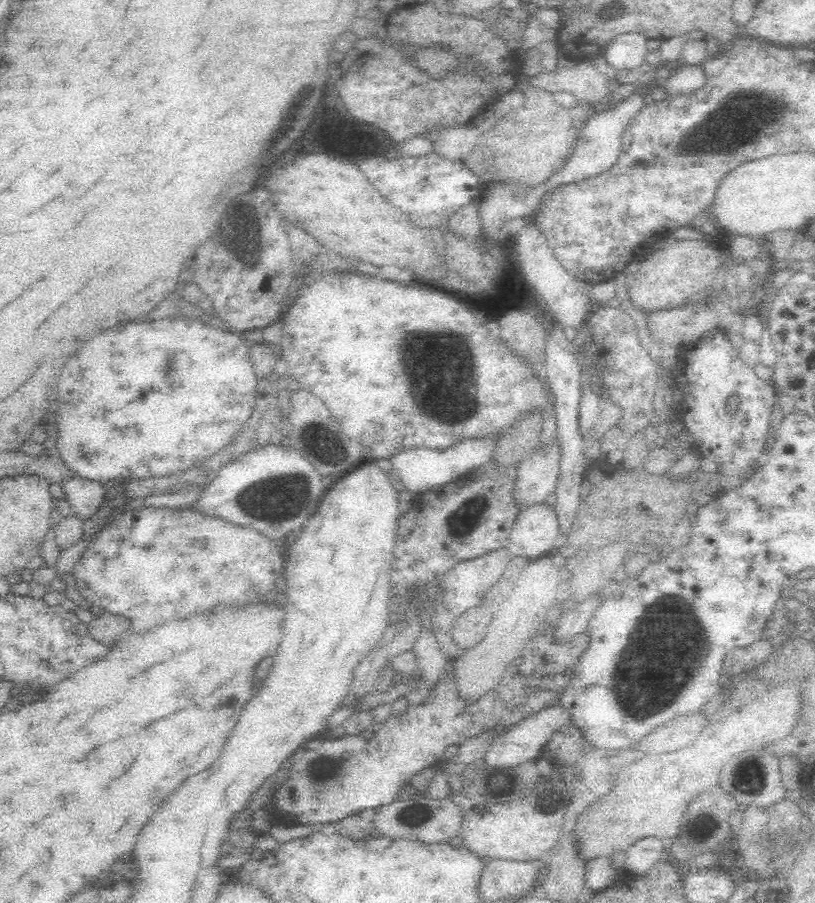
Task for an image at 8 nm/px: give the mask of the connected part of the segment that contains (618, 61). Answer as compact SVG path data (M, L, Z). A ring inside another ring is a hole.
M638 32L620 34L608 44L606 60L614 68L634 68L634 66L642 65L646 56L650 56L652 60L648 46L646 46L649 39L648 36L638 34Z

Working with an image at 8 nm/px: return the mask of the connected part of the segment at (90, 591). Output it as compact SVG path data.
M153 506L142 509L130 509L126 507L116 511L106 520L97 535L91 540L89 547L83 552L81 558L73 566L76 575L76 584L82 596L89 600L91 606L102 607L108 612L118 612L132 620L132 632L138 632L142 628L150 628L150 624L158 624L158 620L166 620L166 616L182 612L192 612L194 608L210 608L210 604L218 604L218 600L246 600L246 596L266 596L274 580L278 578L282 570L282 558L278 546L264 534L258 534L248 528L234 528L234 524L218 524L218 520L202 520L202 516L174 516L174 512L168 507L155 508Z

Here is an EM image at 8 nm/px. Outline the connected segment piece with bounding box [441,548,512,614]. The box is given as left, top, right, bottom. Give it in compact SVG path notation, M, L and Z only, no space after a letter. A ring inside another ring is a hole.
M508 548L498 549L476 560L458 562L444 580L444 604L454 612L462 614L468 608L476 606L484 592L502 576L512 554Z

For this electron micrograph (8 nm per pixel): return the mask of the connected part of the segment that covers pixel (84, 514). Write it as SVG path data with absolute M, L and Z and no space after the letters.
M78 477L66 479L60 485L65 499L72 505L72 512L82 520L92 520L108 500L107 484L100 484L100 481Z

